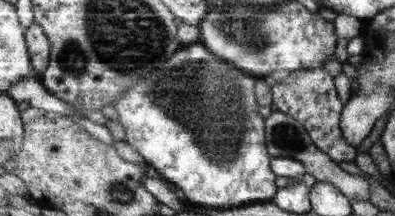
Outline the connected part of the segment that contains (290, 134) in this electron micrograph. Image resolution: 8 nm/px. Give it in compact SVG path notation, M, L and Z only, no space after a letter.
M275 111L266 119L266 135L267 150L276 155L276 158L299 160L306 167L307 172L312 174L317 181L333 184L350 200L369 200L371 193L370 181L367 181L367 178L362 175L353 175L346 172L341 164L332 160L325 152L322 152L312 142L311 136L306 132L299 120L283 112Z

